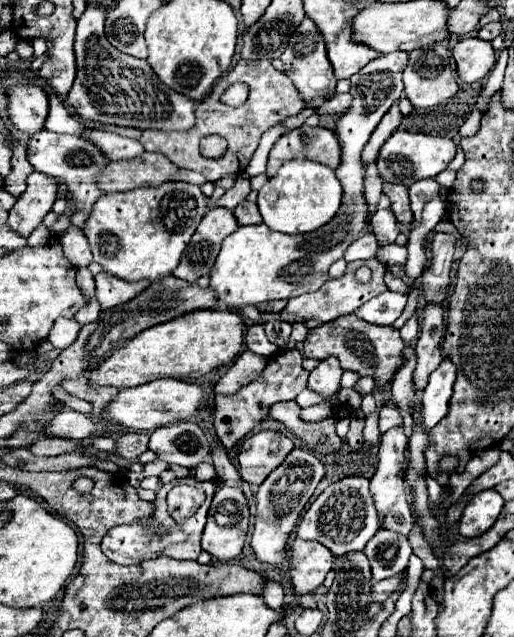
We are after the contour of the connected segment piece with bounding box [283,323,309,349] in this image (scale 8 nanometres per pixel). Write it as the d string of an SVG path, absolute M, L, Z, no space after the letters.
M295 323L293 325L293 333L291 333L289 341L283 345L283 349L293 349L297 343L301 343L307 337L307 333L309 333L309 329L303 323Z

